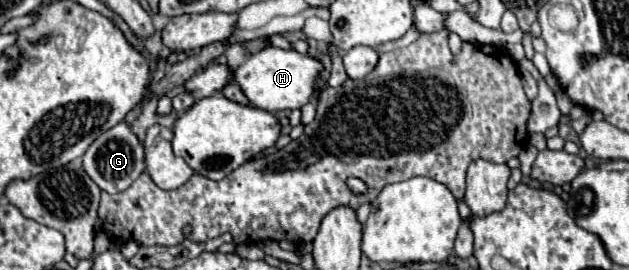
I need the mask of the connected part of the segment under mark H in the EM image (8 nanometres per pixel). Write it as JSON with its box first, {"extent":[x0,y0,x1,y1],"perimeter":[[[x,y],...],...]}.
{"extent":[234,47,324,111],"perimeter":[[[266,47],[254,53],[244,65],[240,65],[234,75],[240,83],[244,95],[250,103],[264,111],[282,111],[282,109],[302,109],[318,89],[318,79],[322,77],[324,63],[318,57],[302,55],[294,49],[276,49]]]}

